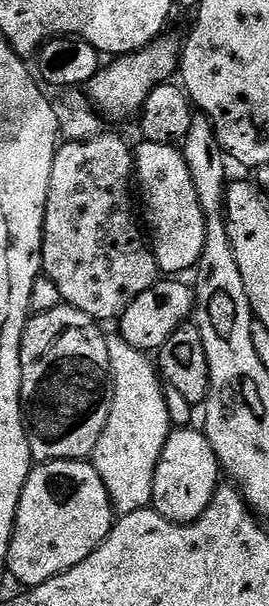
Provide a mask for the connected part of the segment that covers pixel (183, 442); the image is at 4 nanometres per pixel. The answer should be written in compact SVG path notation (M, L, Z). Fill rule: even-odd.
M178 427L170 431L167 442L163 446L161 461L155 470L153 483L152 508L160 516L176 524L195 522L211 506L217 497L219 481L223 469L217 462L215 450L211 450L211 442L207 442L204 431L196 427Z

